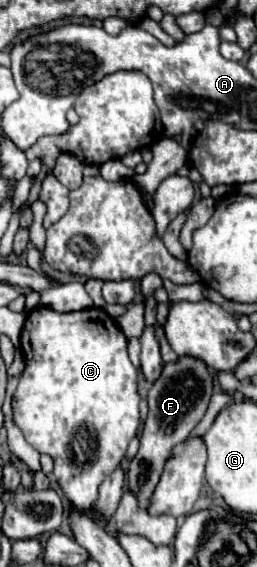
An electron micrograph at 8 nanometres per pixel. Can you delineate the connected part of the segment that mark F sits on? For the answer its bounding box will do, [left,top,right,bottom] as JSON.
[126,357,214,509]

